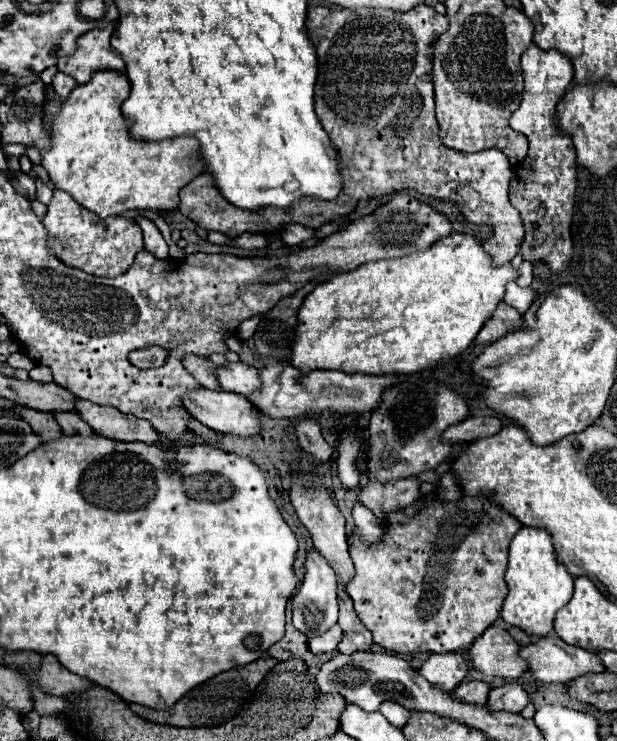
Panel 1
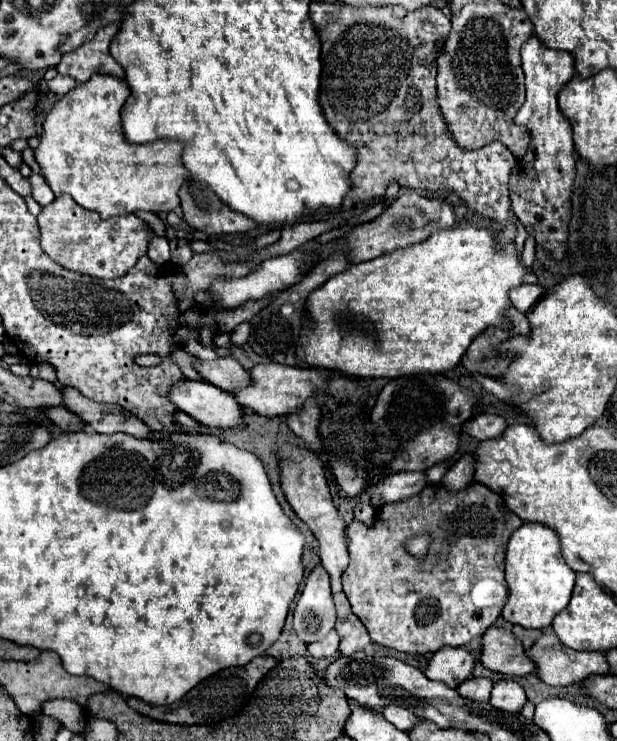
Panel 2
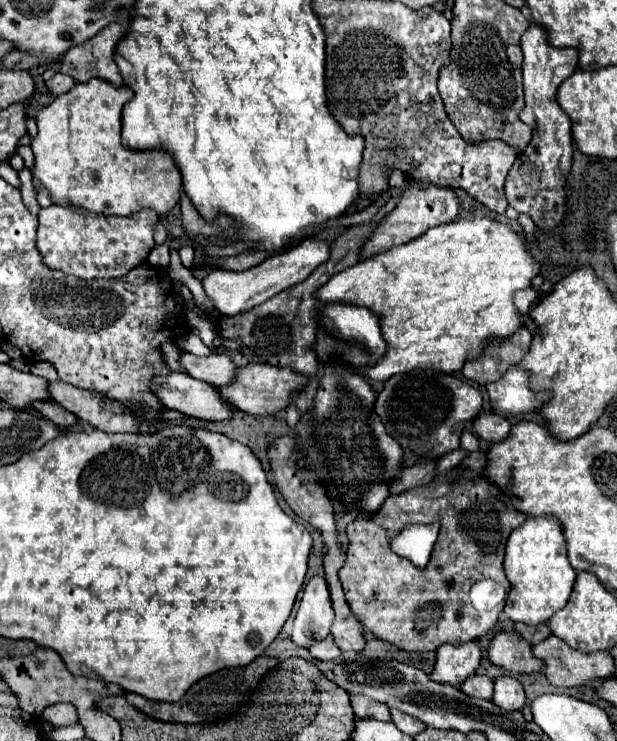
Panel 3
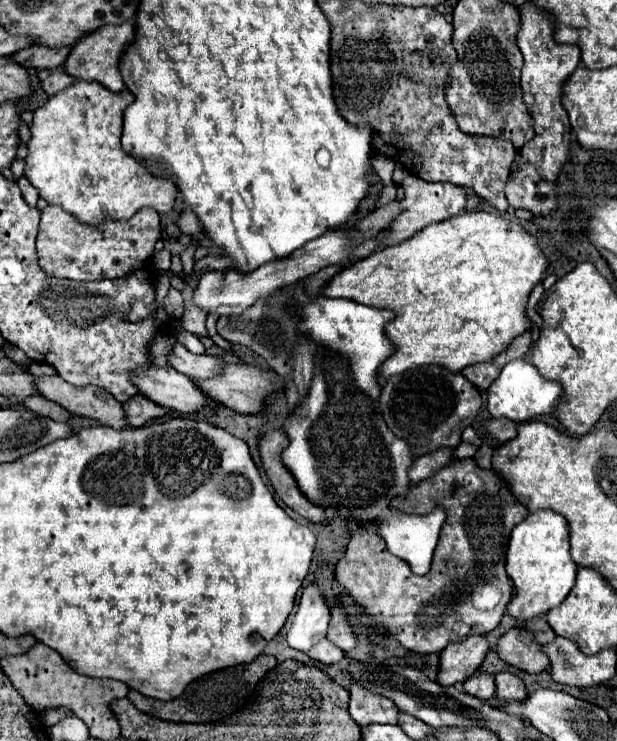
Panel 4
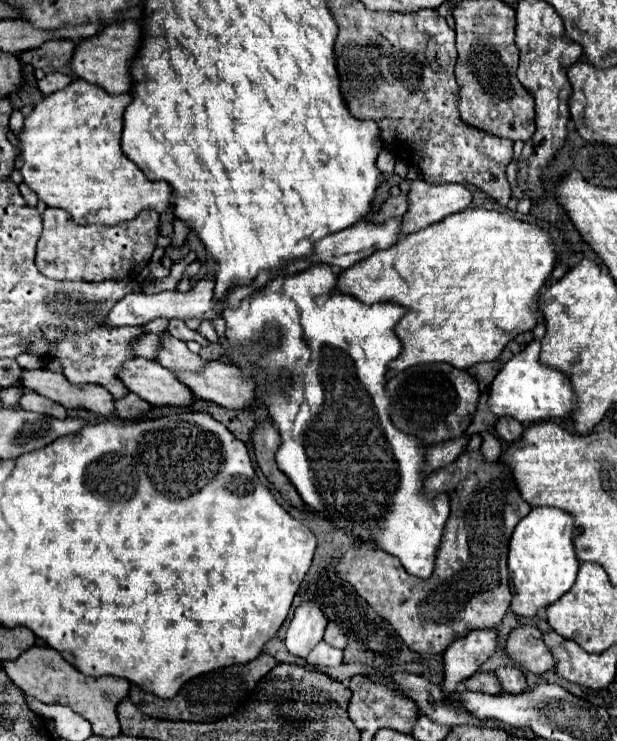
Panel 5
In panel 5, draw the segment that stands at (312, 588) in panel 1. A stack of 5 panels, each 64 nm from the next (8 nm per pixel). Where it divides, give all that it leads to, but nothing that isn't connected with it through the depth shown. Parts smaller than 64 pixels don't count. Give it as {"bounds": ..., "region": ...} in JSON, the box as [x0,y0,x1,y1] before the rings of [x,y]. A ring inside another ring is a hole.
{"bounds":[284,600,328,658],"region":[[[314,600],[302,602],[296,608],[294,618],[288,626],[288,632],[284,638],[286,648],[294,656],[306,658],[308,652],[322,640],[326,624],[328,624],[328,618],[324,616],[324,612],[320,612],[320,606]]]}

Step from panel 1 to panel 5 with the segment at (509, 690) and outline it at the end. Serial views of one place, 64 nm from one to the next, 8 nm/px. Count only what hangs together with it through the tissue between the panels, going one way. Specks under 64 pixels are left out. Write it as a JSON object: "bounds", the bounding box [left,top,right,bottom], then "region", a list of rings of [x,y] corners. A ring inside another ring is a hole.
{"bounds":[496,668,526,694],"region":[[[498,668],[496,676],[500,680],[502,692],[506,692],[506,694],[526,692],[526,678],[518,668]]]}

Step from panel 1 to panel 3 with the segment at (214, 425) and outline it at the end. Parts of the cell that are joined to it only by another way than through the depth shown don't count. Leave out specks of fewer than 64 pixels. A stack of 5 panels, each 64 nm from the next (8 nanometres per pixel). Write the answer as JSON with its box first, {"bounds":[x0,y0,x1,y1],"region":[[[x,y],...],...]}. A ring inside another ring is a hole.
{"bounds":[152,372,234,422],"region":[[[172,372],[170,376],[156,376],[152,388],[166,408],[178,410],[186,416],[206,422],[224,422],[232,418],[234,408],[220,400],[216,386],[200,382],[188,374]]]}

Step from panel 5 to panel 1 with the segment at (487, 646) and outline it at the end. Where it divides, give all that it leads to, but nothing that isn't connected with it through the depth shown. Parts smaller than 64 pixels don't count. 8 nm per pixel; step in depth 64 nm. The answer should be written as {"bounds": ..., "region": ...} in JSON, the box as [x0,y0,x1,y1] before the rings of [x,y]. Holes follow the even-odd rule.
{"bounds":[418,652,468,692],"region":[[[458,652],[432,654],[418,672],[432,686],[438,686],[442,692],[452,692],[464,680],[468,672],[468,664],[466,658]]]}

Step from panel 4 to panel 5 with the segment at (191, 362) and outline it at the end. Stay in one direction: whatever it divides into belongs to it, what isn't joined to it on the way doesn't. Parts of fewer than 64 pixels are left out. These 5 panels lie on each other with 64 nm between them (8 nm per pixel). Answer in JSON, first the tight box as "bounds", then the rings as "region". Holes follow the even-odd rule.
{"bounds":[158,332,206,372],"region":[[[164,332],[162,344],[160,344],[160,356],[158,362],[174,372],[196,372],[204,368],[206,360],[200,358],[200,354],[194,354],[188,350],[186,342],[172,338],[168,332]]]}

